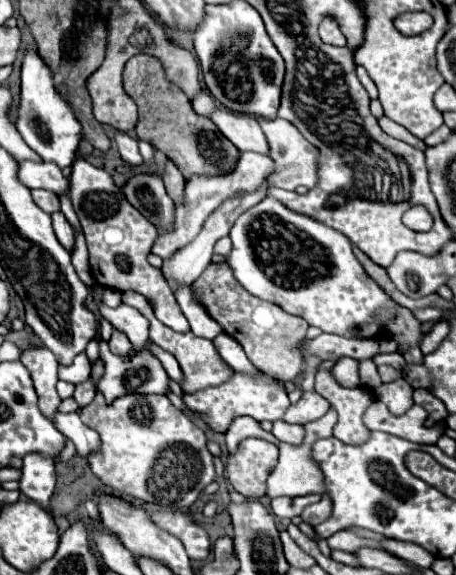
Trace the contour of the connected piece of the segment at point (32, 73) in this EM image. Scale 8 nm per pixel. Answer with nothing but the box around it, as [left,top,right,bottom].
[18,47,82,169]

